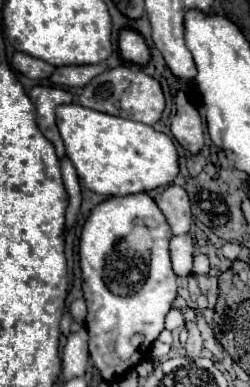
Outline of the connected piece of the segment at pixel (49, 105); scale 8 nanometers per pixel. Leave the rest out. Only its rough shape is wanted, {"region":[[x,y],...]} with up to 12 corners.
{"region":[[34,86],[28,92],[36,122],[64,160],[54,108],[72,102],[72,94],[56,86]]}

